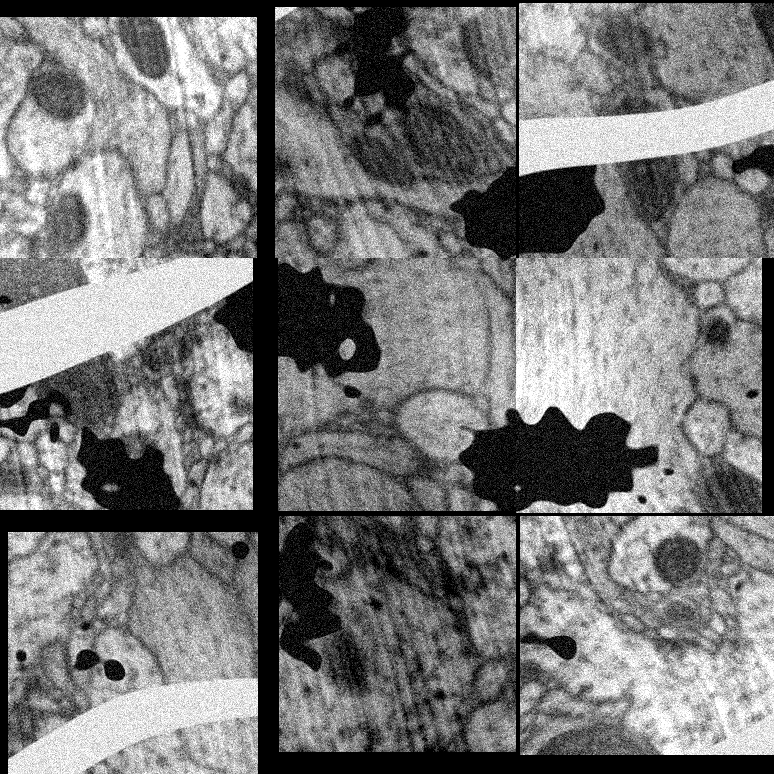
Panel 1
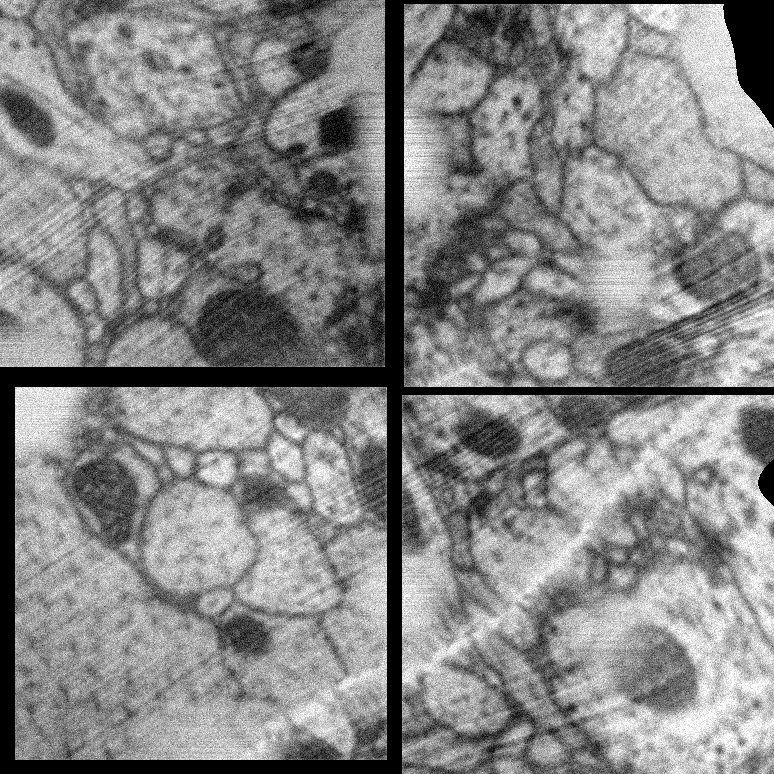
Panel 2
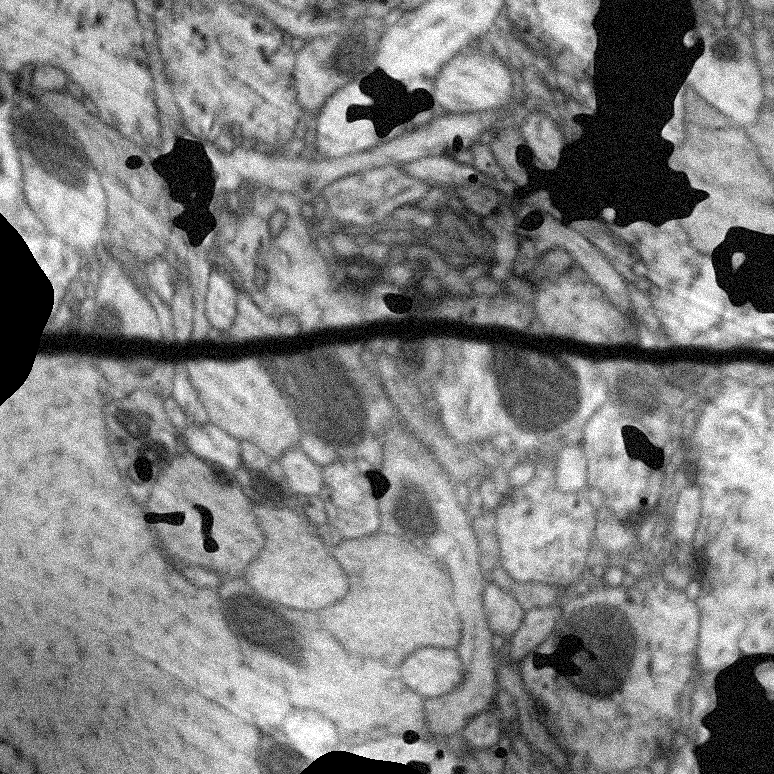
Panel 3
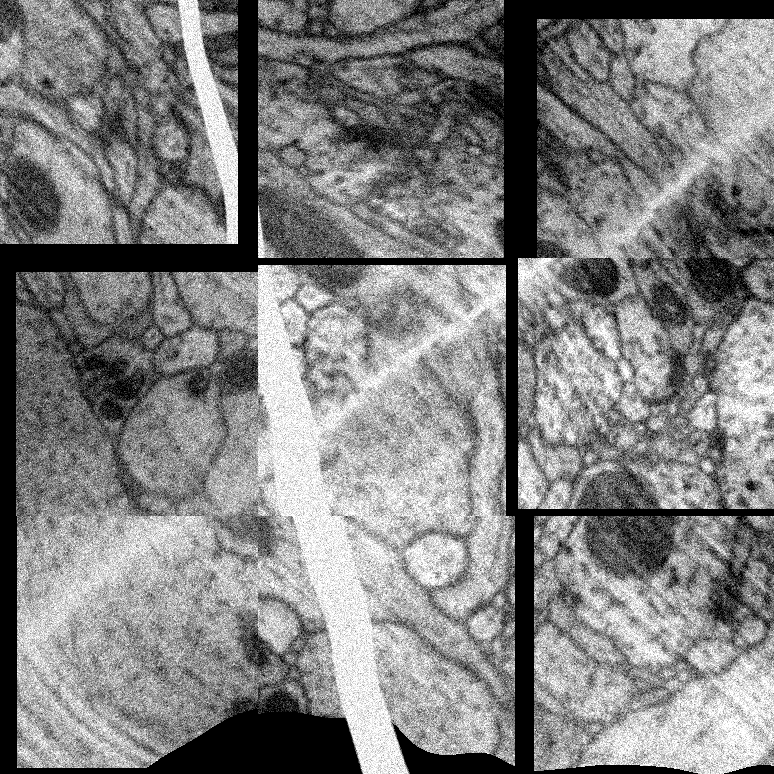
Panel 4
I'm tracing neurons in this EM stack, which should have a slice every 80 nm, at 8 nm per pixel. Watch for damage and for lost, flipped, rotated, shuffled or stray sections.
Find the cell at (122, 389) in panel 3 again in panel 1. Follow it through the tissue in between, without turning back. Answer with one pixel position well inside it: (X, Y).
(596, 72)

